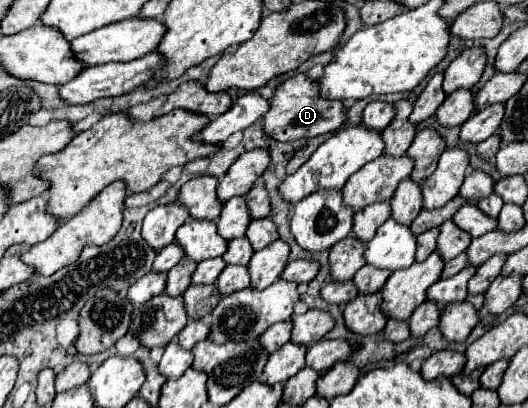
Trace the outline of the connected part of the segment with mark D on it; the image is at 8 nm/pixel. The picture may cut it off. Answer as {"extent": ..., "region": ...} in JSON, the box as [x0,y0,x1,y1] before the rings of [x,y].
{"extent":[264,74,348,140],"region":[[[296,74],[276,88],[270,100],[270,110],[264,116],[264,130],[276,140],[300,140],[320,134],[330,134],[348,122],[348,108],[340,100],[328,100],[320,96],[318,80],[310,80],[306,74]]]}

